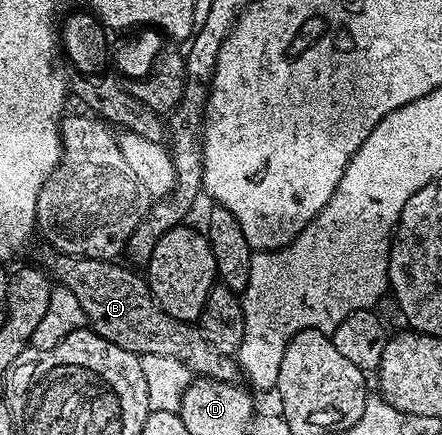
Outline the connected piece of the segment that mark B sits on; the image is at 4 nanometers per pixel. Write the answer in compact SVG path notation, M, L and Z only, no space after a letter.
M44 246L42 266L58 286L69 289L81 304L83 318L90 330L111 343L121 345L140 356L177 357L196 376L234 383L240 378L239 364L232 356L217 353L205 341L195 323L186 323L169 317L151 298L147 280L130 266L122 267L119 261L109 259L81 259L78 255L63 255L54 247Z

